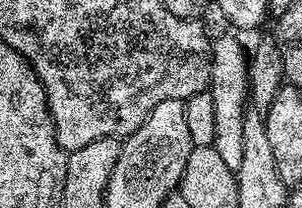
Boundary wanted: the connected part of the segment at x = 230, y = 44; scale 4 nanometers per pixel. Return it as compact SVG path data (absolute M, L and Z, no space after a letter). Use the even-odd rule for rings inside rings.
M227 34L220 39L213 41L210 54L210 82L208 89L212 94L213 113L216 116L216 136L213 148L224 158L224 166L237 169L240 166L241 151L244 146L244 114L248 111L248 93L250 90L250 78L247 49L242 49L242 44L237 40L239 37L234 34Z

